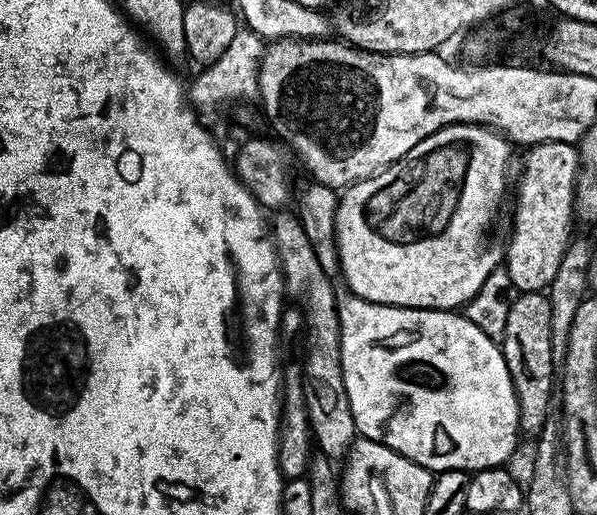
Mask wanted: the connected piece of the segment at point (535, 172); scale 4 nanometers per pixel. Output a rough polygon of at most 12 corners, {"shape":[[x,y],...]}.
{"shape":[[573,143],[531,146],[504,266],[545,292],[576,224]]}

